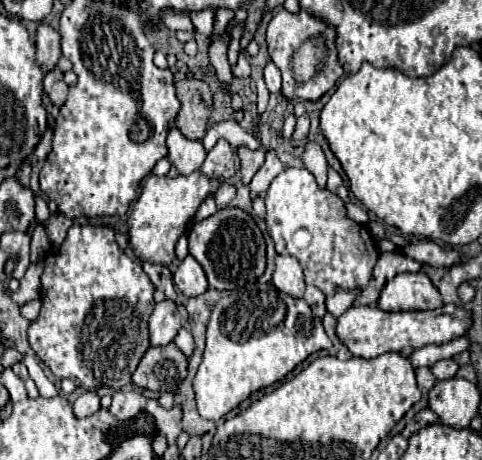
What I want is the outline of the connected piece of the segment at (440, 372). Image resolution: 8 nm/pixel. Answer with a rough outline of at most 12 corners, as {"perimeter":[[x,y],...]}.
{"perimeter":[[439,360],[431,366],[437,380],[455,376],[453,360]]}

